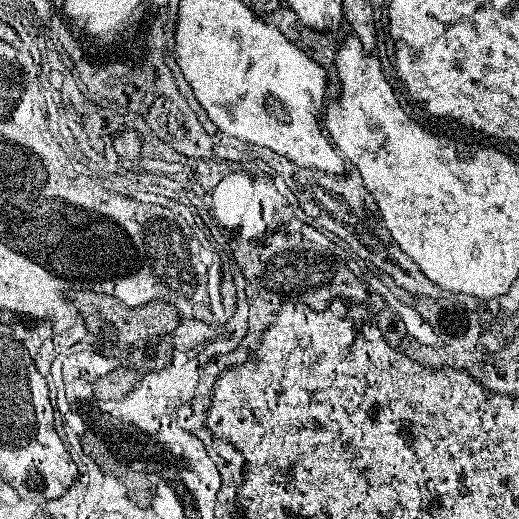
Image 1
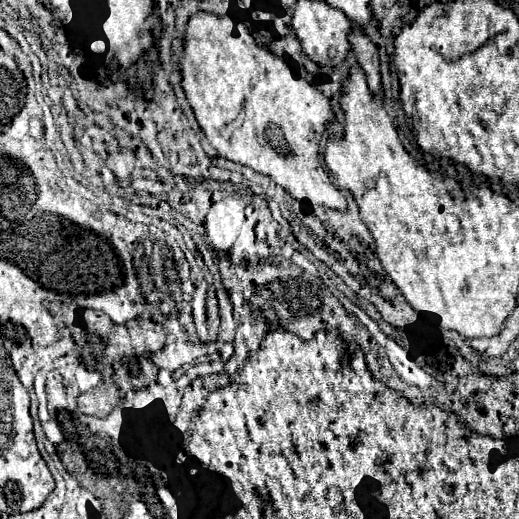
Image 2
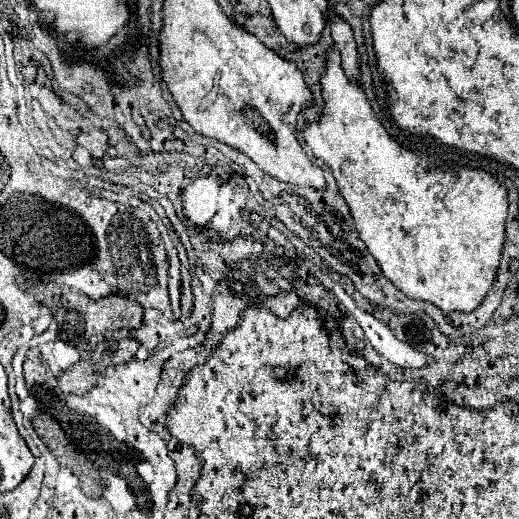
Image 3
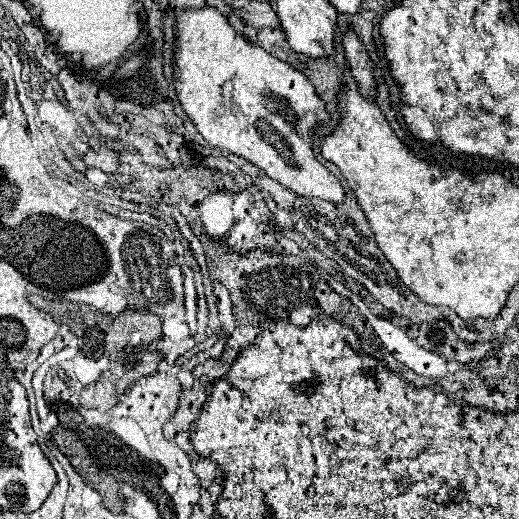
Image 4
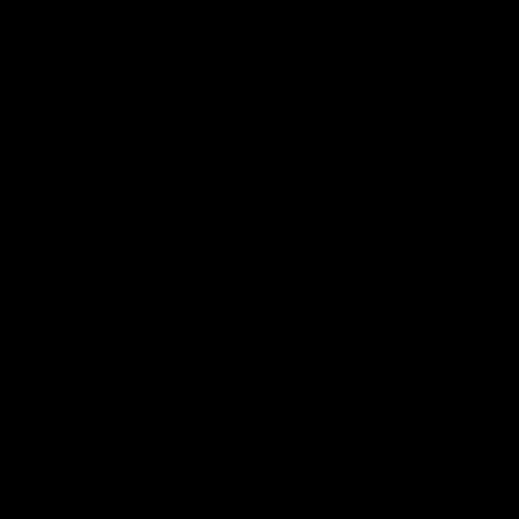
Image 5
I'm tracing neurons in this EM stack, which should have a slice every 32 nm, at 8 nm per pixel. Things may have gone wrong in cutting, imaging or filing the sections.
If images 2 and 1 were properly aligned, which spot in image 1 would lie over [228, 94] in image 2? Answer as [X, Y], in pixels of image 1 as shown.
[228, 71]

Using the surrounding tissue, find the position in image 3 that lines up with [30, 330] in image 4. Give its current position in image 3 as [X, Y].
[11, 311]

